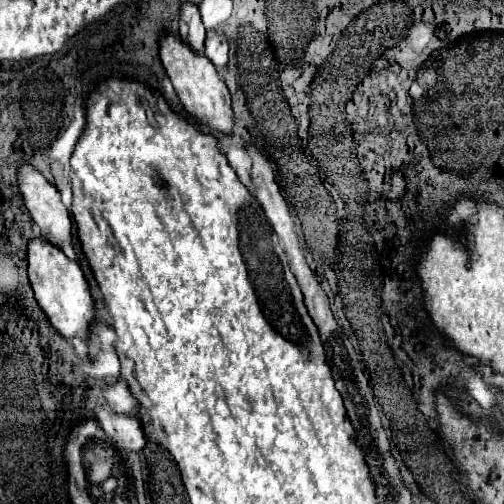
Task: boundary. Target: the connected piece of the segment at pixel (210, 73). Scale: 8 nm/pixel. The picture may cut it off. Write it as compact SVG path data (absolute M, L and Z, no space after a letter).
M168 31L160 37L160 59L184 109L190 115L198 117L204 125L218 129L222 133L230 133L234 125L234 113L230 109L230 93L226 83L218 75L216 67L212 67L212 61L204 53L192 51L190 45L186 45L186 41Z

